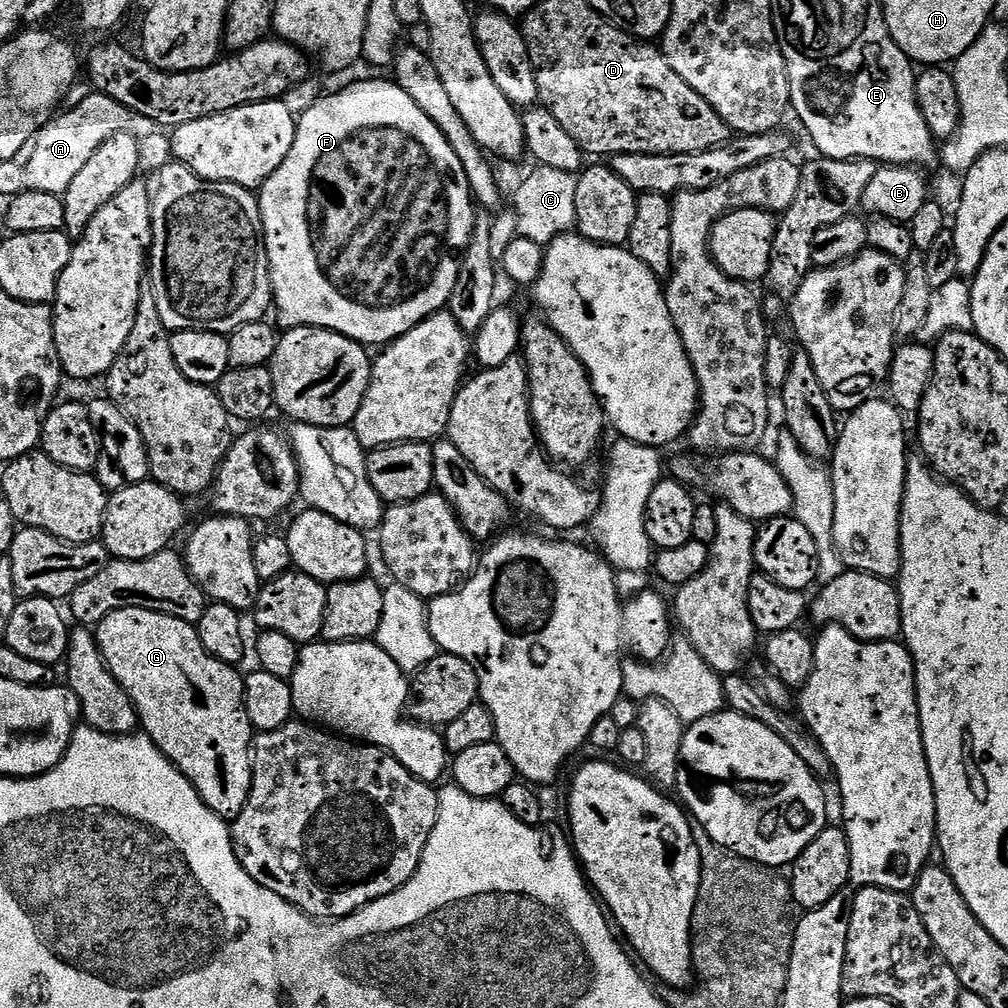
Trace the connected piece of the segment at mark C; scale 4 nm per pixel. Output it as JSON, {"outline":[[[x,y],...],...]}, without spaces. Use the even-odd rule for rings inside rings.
{"outline":[[[537,165],[520,184],[514,196],[512,211],[517,220],[517,235],[547,246],[562,235],[573,231],[576,222],[574,197],[577,193],[577,177],[556,168]]]}

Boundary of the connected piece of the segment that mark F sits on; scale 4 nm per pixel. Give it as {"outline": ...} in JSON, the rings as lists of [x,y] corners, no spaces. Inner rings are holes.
{"outline":[[[391,79],[360,80],[357,84],[346,85],[341,92],[321,95],[316,104],[298,118],[294,146],[290,146],[286,162],[282,162],[282,166],[278,166],[278,170],[274,170],[271,178],[259,189],[258,199],[260,217],[264,223],[264,245],[268,251],[268,271],[272,273],[274,308],[275,311],[280,311],[283,327],[328,328],[331,332],[348,336],[365,346],[387,346],[409,332],[414,327],[414,322],[410,320],[412,304],[434,300],[434,296],[424,296],[424,292],[452,292],[434,284],[432,278],[442,276],[430,270],[440,270],[442,244],[458,246],[458,228],[450,228],[450,220],[454,220],[456,226],[456,214],[477,214],[478,211],[468,185],[466,170],[462,170],[462,162],[458,162],[458,154],[454,154],[442,130],[438,130],[438,126],[434,126],[434,122],[426,118],[426,114],[422,114],[422,110],[414,103],[414,98],[410,98],[410,94],[406,94],[406,90],[399,88]]]}

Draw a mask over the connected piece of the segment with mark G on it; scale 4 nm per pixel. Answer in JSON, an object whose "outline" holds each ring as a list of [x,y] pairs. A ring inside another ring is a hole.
{"outline":[[[119,608],[111,612],[101,624],[95,625],[94,635],[96,645],[100,647],[100,653],[104,659],[104,665],[110,670],[110,674],[114,674],[114,678],[122,686],[122,690],[128,692],[128,696],[132,700],[132,705],[136,707],[136,719],[139,727],[142,729],[143,735],[151,738],[158,746],[158,750],[170,763],[181,772],[187,780],[198,790],[198,794],[202,798],[202,802],[206,806],[210,806],[210,810],[214,810],[221,818],[229,822],[235,820],[246,806],[248,795],[250,794],[250,786],[252,785],[252,753],[254,751],[254,729],[250,718],[246,714],[246,702],[244,701],[244,676],[241,675],[233,665],[226,662],[218,662],[218,658],[214,658],[206,650],[206,646],[202,646],[200,636],[196,632],[195,624],[187,624],[178,618],[174,618],[170,614],[162,614],[154,610],[146,610],[145,608]]]}

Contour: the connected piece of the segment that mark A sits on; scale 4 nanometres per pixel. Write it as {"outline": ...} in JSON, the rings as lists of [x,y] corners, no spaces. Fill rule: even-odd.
{"outline":[[[93,91],[91,95],[78,101],[69,112],[61,111],[53,115],[48,125],[36,133],[30,144],[30,152],[36,155],[36,168],[30,162],[24,164],[28,190],[43,190],[46,194],[63,197],[70,182],[74,182],[78,170],[82,170],[82,166],[90,162],[90,158],[98,150],[98,146],[106,142],[106,138],[129,132],[131,136],[144,142],[147,141],[147,136],[158,132],[158,125],[154,121],[126,110],[126,106],[114,102],[114,98],[106,98],[97,91]]]}

